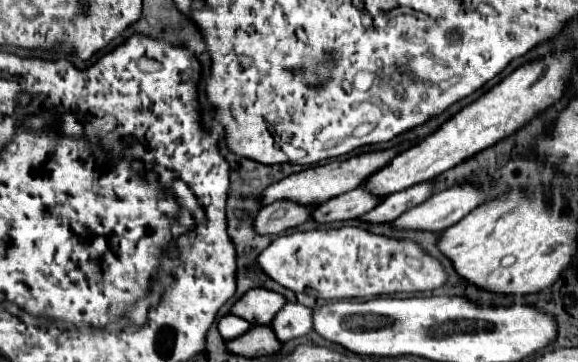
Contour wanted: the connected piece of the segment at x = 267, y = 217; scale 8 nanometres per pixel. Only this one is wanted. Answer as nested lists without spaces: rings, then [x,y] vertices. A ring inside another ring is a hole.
[[[289,202],[263,206],[253,220],[253,230],[259,236],[267,236],[267,234],[281,234],[289,228],[297,228],[309,218],[311,208],[313,206],[301,208],[299,204],[289,204]]]

